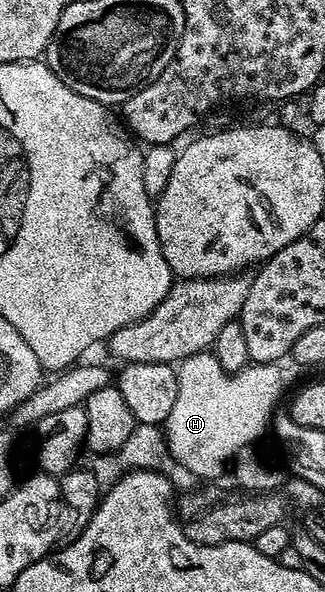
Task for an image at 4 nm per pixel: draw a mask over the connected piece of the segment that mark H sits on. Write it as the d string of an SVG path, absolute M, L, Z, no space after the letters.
M208 351L179 362L178 399L174 399L174 408L166 422L168 450L174 459L194 471L197 479L218 480L236 452L259 442L264 428L267 425L269 428L277 412L276 404L284 393L284 373L279 368L276 363L252 363L237 373L228 373Z

